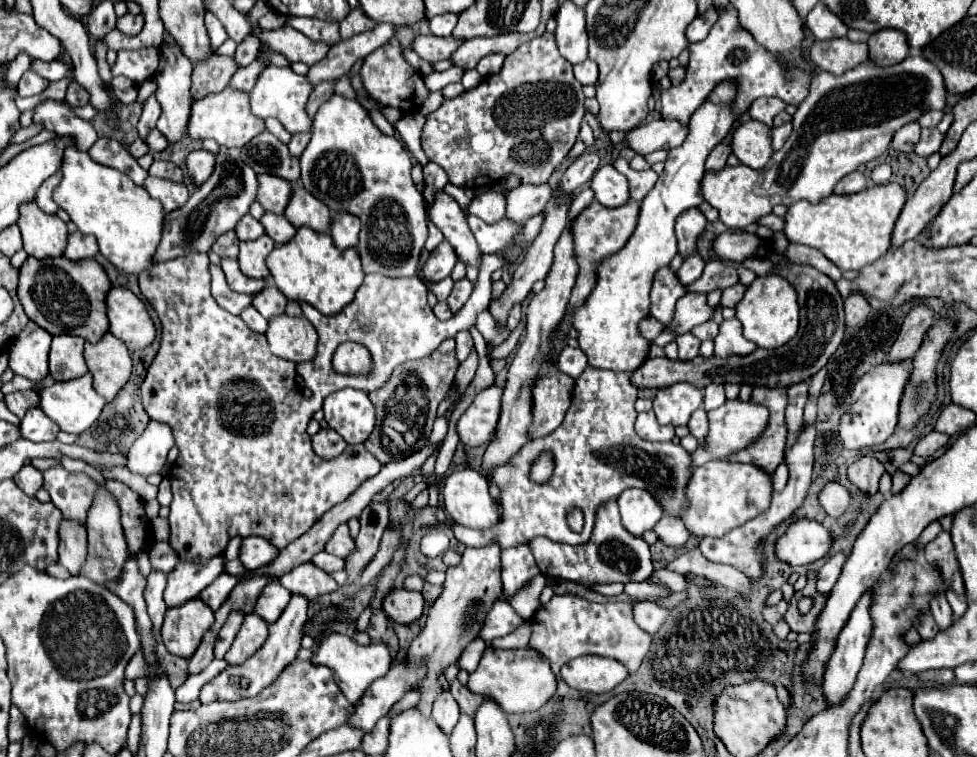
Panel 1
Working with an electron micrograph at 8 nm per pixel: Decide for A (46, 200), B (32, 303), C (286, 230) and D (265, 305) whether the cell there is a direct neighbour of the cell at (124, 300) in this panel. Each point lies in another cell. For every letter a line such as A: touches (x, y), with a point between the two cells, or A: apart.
A: apart
B: touches (106, 308)
C: apart
D: apart

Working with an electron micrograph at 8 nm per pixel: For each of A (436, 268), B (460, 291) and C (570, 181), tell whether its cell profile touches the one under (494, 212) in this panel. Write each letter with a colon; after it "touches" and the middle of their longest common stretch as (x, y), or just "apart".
A: apart
B: apart
C: apart

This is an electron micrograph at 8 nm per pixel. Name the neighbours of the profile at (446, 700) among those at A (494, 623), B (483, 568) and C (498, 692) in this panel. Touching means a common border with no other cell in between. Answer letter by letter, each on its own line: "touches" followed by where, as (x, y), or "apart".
A: apart
B: touches (434, 701)
C: apart

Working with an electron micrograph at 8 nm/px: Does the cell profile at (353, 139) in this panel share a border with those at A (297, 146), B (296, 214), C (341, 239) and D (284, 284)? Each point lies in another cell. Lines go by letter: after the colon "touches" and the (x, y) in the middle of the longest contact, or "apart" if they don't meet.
A: touches (307, 144)
B: touches (316, 197)
C: touches (359, 221)
D: touches (361, 261)

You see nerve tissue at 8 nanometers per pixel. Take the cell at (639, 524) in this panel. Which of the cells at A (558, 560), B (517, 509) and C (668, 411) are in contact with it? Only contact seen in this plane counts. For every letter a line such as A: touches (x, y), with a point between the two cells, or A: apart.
A: touches (622, 521)
B: touches (647, 493)
C: apart

